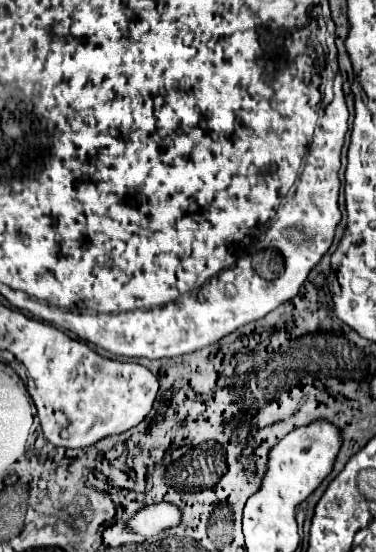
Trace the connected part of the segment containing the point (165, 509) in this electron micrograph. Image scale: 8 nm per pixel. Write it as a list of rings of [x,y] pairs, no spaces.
[[[158,503],[150,505],[142,511],[138,511],[130,521],[128,527],[140,535],[156,535],[162,529],[174,527],[180,523],[182,511],[170,503]]]

